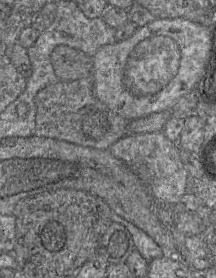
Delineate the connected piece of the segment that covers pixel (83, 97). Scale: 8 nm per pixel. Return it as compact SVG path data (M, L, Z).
M92 77L57 81L41 89L35 97L35 135L65 140L82 146L108 149L128 132L129 121L109 109L94 94Z

